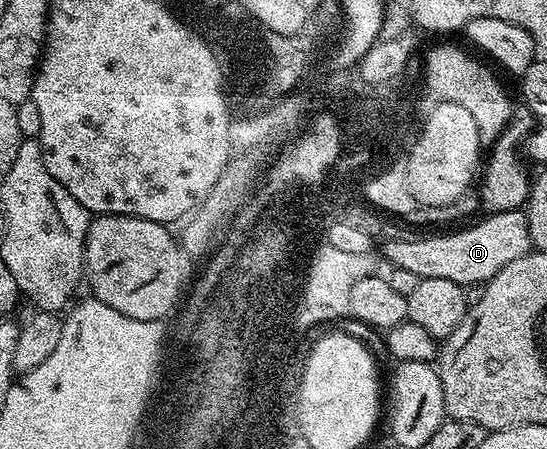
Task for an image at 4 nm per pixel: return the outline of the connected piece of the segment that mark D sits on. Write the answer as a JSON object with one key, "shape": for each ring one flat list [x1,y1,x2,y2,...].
{"shape":[[522,209,492,213,481,218,479,225,462,229,459,233,446,233,443,237,418,237,411,240,385,242,386,257,395,269,412,271,419,279,452,279,463,287,478,287,493,279,500,267,508,267,512,259,520,259,531,252,530,232,526,214]]}

